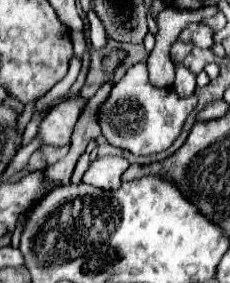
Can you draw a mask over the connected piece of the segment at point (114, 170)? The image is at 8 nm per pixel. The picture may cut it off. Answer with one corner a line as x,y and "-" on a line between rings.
104,156
90,164
88,172
84,174
84,182
96,186
100,190
116,190
120,188
120,178
130,164
122,156

